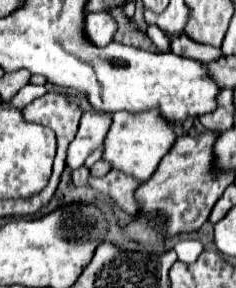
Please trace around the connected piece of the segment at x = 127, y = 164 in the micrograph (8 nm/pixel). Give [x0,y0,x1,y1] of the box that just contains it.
[103,112,175,182]

